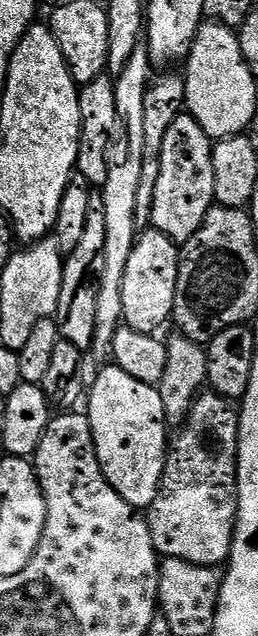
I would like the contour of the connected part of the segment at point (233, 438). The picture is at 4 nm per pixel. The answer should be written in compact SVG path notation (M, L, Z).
M208 389L197 395L180 431L175 432L164 461L164 472L158 493L146 518L150 537L157 555L165 559L181 559L194 565L220 567L227 564L232 554L232 534L236 532L236 466L240 440L240 412L233 400L223 399Z

